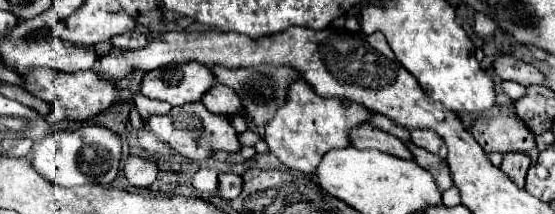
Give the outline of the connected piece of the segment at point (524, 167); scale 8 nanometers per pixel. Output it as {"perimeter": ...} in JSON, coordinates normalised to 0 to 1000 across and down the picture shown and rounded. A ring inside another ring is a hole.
{"perimeter":[[[930,706],[930,715],[908,724],[901,790],[905,790],[933,874],[944,874],[944,827],[948,827],[948,799],[951,799],[955,762],[959,762],[955,715],[937,715],[937,706]]]}

